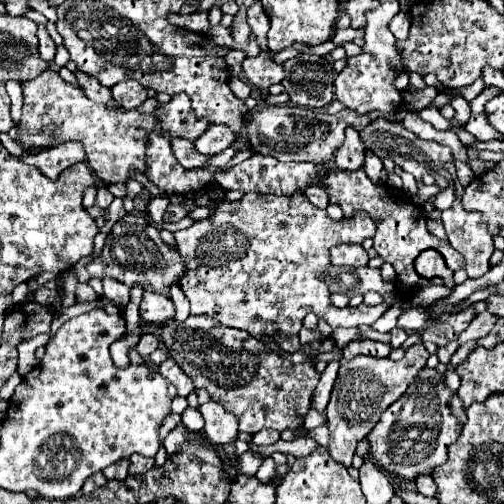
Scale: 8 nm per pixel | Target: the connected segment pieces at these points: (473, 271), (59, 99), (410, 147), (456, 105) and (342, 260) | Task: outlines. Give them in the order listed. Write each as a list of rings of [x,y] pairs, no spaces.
[[[461,201],[443,211],[443,225],[449,243],[465,257],[468,278],[476,279],[490,269],[489,257],[493,253],[493,237],[481,223],[479,213],[465,211]]]
[[[47,69],[33,81],[23,83],[23,117],[19,121],[19,137],[17,143],[23,147],[49,147],[49,145],[59,145],[69,139],[79,139],[85,145],[87,153],[87,163],[91,171],[103,181],[103,183],[125,183],[129,177],[129,169],[139,169],[141,173],[145,171],[145,143],[149,131],[157,129],[157,121],[153,115],[145,115],[139,111],[127,111],[127,109],[117,109],[117,107],[105,107],[89,101],[85,93],[81,93],[79,87],[73,87],[71,83],[65,83],[61,75],[53,69]]]
[[[373,119],[365,129],[359,131],[359,137],[369,151],[373,151],[381,159],[391,159],[399,169],[411,173],[417,179],[417,183],[423,183],[425,175],[439,175],[439,169],[445,169],[453,163],[453,155],[443,155],[441,147],[435,141],[419,139],[415,133],[405,129],[401,121]]]
[[[455,97],[453,101],[451,101],[451,105],[453,105],[453,109],[455,109],[455,119],[461,123],[461,125],[465,125],[471,116],[471,107],[470,104],[463,99],[463,97]]]
[[[335,245],[331,249],[331,263],[337,267],[363,267],[369,257],[361,245]]]

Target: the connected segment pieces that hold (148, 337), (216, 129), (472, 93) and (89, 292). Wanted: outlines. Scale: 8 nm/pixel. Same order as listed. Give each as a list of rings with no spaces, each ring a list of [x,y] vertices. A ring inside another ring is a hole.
[[[143,333],[141,335],[141,339],[139,339],[139,343],[135,345],[135,351],[143,357],[143,359],[147,359],[155,349],[157,349],[157,337],[155,335],[151,335],[151,333]]]
[[[211,125],[211,127],[195,141],[195,147],[197,147],[197,151],[201,151],[201,153],[215,155],[215,153],[221,153],[223,149],[231,147],[233,143],[235,143],[233,131],[231,131],[227,125]]]
[[[480,77],[472,85],[462,87],[459,89],[461,95],[468,101],[472,101],[477,95],[481,93],[484,89],[484,82]]]
[[[79,283],[76,288],[75,298],[77,303],[88,299],[94,301],[97,299],[97,294],[87,283]]]

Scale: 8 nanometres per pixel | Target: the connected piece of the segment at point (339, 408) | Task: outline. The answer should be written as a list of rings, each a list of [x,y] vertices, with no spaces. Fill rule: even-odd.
[[[415,343],[405,351],[405,357],[401,361],[391,361],[389,357],[365,357],[359,355],[351,361],[341,361],[341,369],[335,381],[335,387],[331,391],[331,401],[325,409],[327,415],[327,427],[331,431],[331,441],[329,441],[329,455],[351,467],[353,455],[355,455],[355,445],[377,425],[381,413],[395,403],[405,389],[417,379],[417,373],[425,367],[429,357],[429,351],[425,349],[423,343]]]

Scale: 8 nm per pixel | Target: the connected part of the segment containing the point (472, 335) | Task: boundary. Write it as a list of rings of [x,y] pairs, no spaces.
[[[479,313],[473,321],[471,321],[471,325],[459,335],[459,339],[457,339],[457,343],[459,345],[465,345],[465,343],[469,343],[469,341],[479,341],[481,337],[485,337],[491,329],[493,329],[493,325],[495,325],[495,321],[497,321],[497,317],[493,315],[493,313]]]

